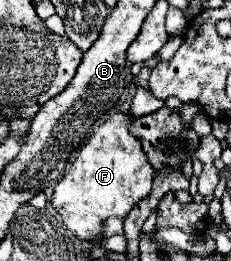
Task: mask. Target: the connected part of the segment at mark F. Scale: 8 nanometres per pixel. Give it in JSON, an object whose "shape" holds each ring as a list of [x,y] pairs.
{"shape":[[[116,112],[110,116],[96,134],[80,148],[70,170],[56,184],[52,204],[64,218],[68,230],[80,240],[102,240],[102,222],[108,216],[128,216],[132,206],[150,194],[154,168],[146,158],[138,138],[130,132],[134,122],[132,114]]]}

